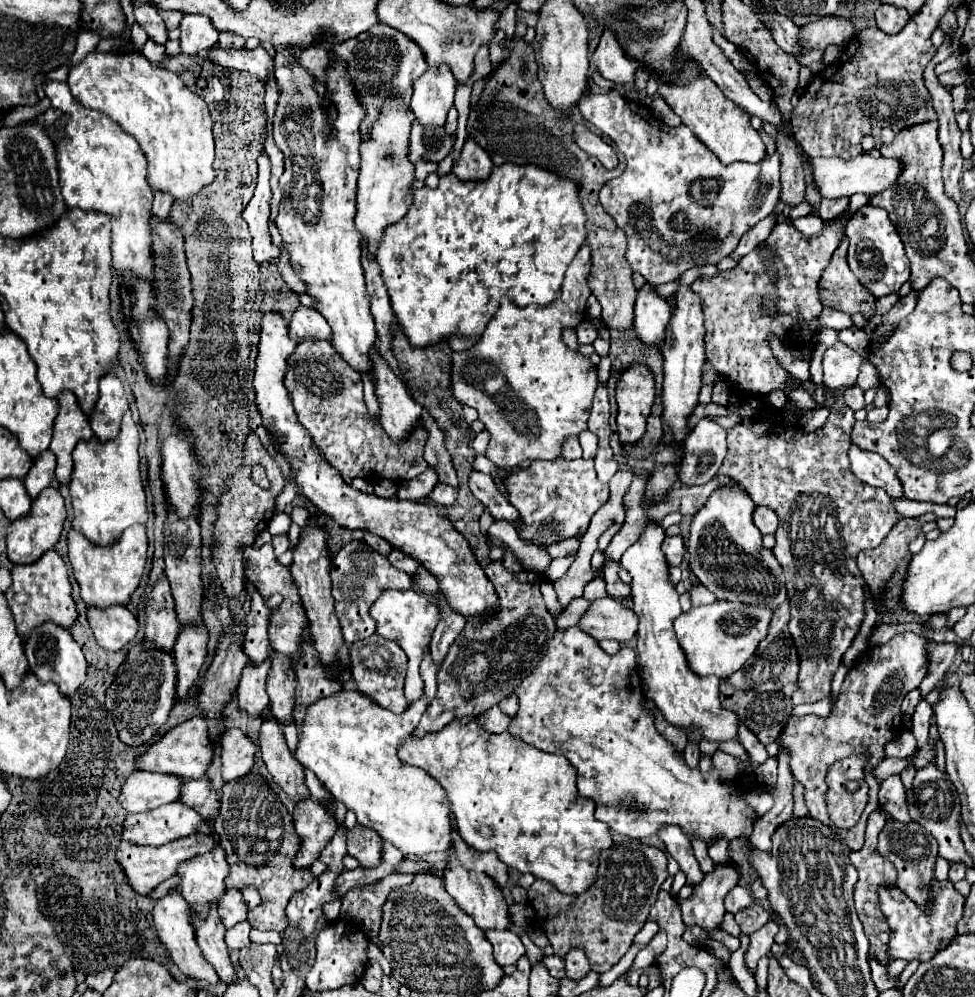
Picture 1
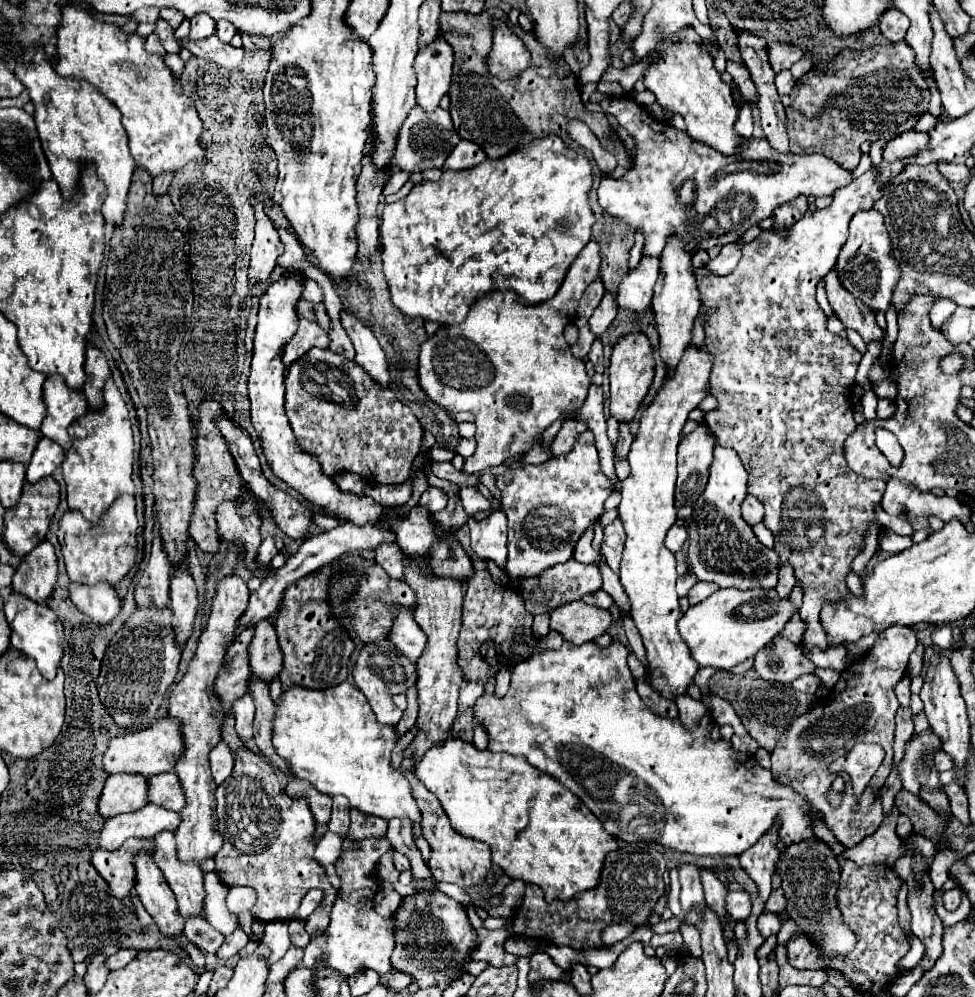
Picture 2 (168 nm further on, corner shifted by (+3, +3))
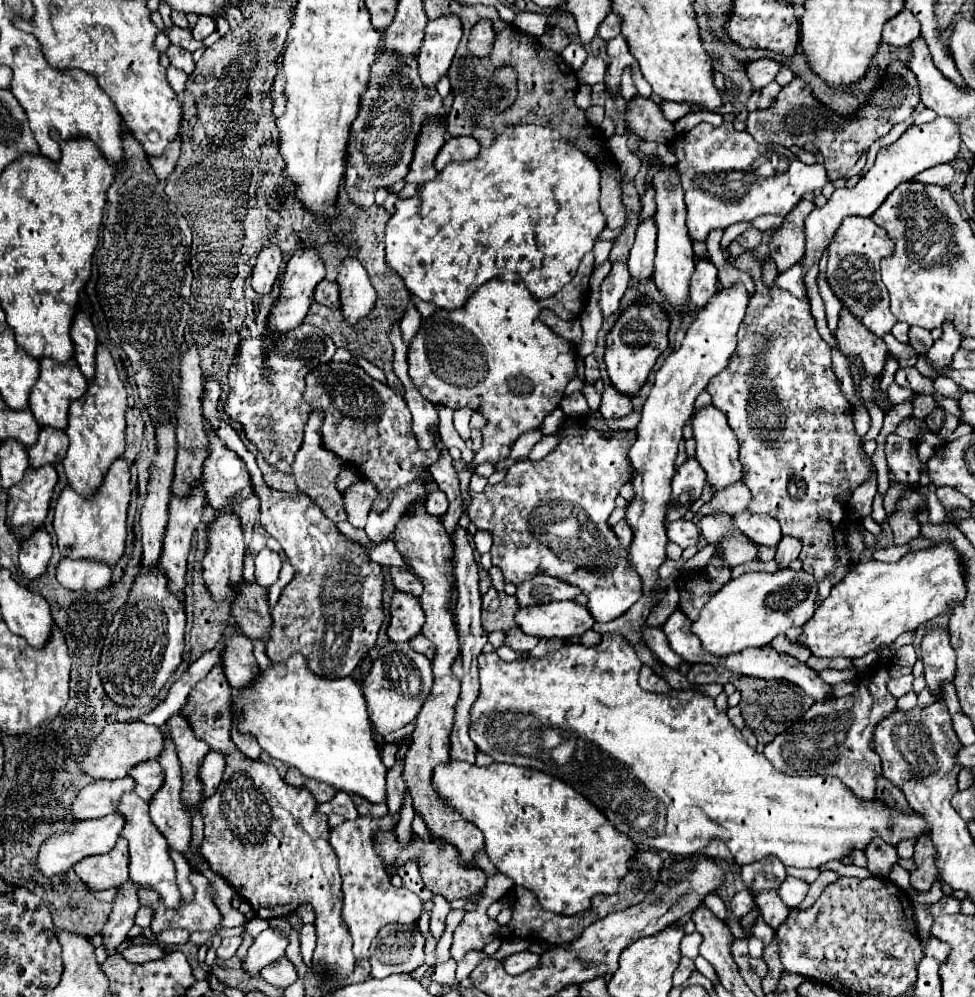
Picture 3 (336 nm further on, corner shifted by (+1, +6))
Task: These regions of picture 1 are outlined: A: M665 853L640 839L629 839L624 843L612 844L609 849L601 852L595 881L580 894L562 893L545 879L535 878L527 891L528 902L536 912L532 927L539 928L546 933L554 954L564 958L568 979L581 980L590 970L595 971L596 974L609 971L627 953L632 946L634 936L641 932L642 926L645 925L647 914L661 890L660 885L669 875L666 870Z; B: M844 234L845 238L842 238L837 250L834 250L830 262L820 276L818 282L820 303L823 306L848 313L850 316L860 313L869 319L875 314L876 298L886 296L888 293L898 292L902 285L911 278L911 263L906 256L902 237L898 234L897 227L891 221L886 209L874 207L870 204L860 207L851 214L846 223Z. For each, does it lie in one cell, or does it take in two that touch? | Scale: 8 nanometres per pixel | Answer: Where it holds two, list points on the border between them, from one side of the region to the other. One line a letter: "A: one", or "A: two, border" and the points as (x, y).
A: two, border (564, 957), (573, 946), (578, 946), (587, 957), (591, 969)
B: two, border (846, 237), (848, 241), (846, 252), (847, 264), (851, 272), (875, 298)

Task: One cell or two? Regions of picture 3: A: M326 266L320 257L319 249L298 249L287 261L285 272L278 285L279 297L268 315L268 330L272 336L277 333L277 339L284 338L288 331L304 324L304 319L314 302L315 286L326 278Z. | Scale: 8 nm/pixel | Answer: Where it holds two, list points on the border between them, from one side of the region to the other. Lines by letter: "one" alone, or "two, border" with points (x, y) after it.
A: one

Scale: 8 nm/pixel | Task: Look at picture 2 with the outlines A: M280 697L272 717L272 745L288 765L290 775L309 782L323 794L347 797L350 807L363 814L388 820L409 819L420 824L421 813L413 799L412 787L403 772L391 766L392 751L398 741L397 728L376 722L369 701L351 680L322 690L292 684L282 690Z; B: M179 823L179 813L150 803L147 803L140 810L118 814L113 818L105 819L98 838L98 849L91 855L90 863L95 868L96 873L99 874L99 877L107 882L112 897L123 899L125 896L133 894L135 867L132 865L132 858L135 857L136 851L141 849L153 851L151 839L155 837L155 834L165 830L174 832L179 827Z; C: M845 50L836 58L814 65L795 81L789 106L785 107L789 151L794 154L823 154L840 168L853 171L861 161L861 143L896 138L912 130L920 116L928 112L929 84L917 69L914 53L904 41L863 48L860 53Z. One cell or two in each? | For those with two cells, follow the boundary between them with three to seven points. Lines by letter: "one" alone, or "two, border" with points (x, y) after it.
A: one
B: two, border (150, 840), (148, 838), (128, 838), (117, 849), (98, 849)
C: one

